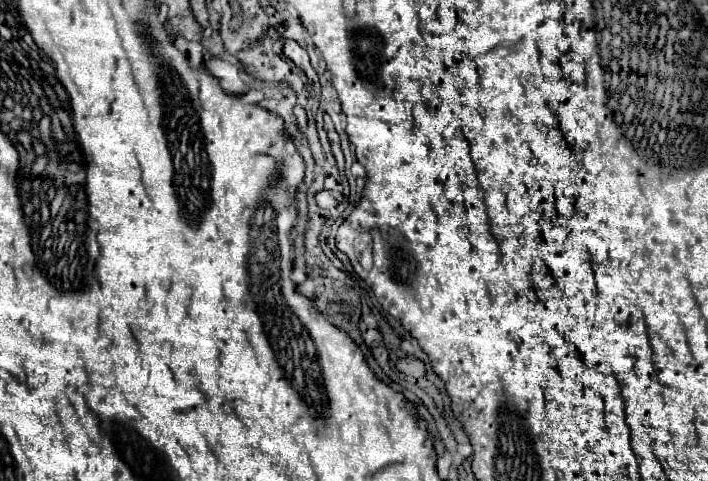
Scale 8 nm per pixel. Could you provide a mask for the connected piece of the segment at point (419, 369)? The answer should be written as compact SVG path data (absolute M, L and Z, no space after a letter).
M403 355L399 361L397 361L397 369L403 371L405 375L411 375L411 377L425 377L427 375L427 367L421 359L415 359L409 355Z

